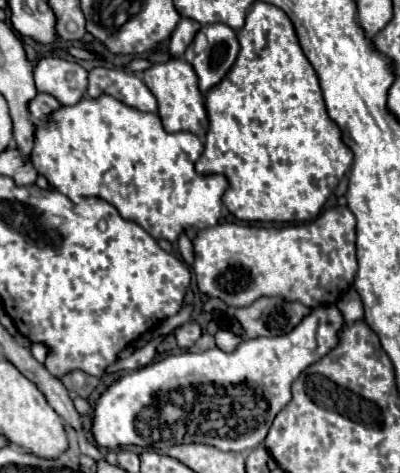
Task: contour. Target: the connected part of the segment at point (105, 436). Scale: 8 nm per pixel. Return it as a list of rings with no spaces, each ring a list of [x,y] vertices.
[[[325,305],[313,309],[289,335],[243,339],[231,353],[213,347],[201,353],[169,355],[157,363],[125,373],[115,383],[111,383],[95,401],[89,433],[93,435],[99,449],[111,451],[135,445],[157,453],[167,453],[167,447],[179,443],[205,443],[221,451],[251,451],[265,441],[273,419],[281,409],[289,405],[291,385],[301,375],[301,371],[305,371],[337,345],[337,331],[341,327],[343,317],[339,309]]]

